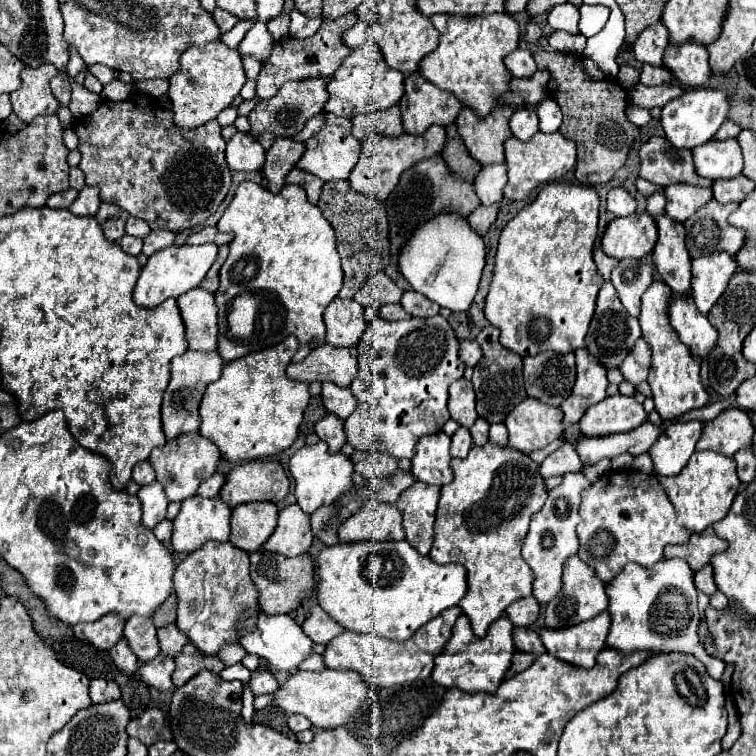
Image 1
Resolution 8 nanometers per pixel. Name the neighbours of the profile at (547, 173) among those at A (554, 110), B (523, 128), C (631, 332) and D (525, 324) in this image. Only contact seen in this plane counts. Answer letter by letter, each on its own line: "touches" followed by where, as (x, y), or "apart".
A: touches (548, 132)
B: touches (522, 139)
C: apart
D: touches (545, 184)

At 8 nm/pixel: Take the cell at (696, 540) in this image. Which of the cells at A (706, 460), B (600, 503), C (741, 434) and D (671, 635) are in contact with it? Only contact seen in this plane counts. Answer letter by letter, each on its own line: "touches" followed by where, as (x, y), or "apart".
A: touches (701, 531)
B: touches (676, 544)
C: apart
D: touches (682, 558)

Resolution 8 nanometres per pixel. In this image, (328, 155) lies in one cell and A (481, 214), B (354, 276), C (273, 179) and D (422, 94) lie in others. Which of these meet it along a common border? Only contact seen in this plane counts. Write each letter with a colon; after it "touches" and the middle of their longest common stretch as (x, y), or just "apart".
A: apart
B: touches (337, 179)
C: touches (301, 154)
D: apart

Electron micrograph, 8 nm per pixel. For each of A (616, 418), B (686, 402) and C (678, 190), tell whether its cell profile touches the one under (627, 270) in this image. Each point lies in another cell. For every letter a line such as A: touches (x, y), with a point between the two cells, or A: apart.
A: apart
B: touches (641, 298)
C: apart

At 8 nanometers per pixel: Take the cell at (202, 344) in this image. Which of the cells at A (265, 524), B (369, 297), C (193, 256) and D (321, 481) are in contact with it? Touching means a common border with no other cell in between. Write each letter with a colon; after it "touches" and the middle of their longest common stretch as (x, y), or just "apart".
A: apart
B: apart
C: touches (188, 291)
D: apart

